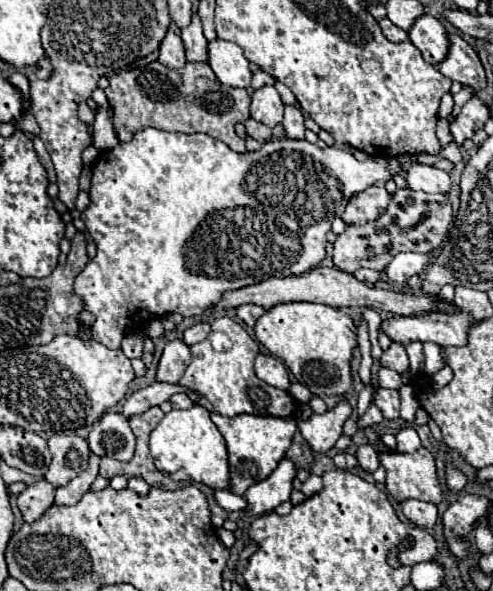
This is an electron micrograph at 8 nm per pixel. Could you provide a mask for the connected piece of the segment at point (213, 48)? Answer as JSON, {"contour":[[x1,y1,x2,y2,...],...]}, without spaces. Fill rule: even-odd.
{"contour":[[214,39,208,43,208,63,216,73,218,81,228,87,248,87,250,85,250,63,242,49,224,39]]}

